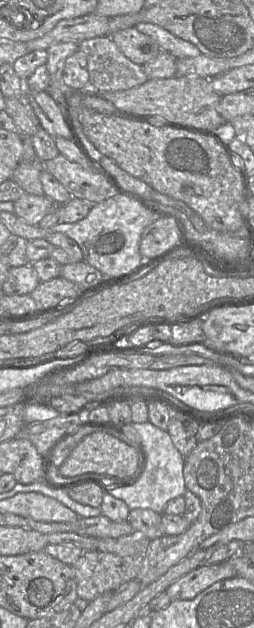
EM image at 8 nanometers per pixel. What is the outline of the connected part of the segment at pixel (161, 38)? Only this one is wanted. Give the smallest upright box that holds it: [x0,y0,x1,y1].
[135,23,200,59]

